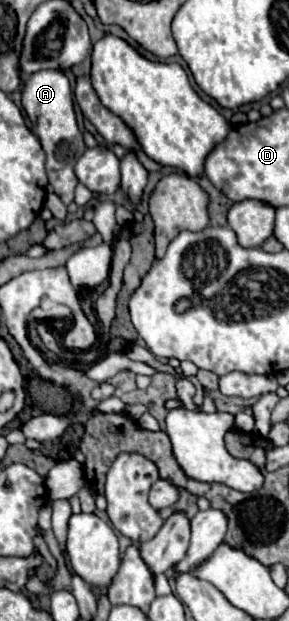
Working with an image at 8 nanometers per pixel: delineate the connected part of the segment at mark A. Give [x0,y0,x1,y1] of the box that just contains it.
[22,70,86,206]

